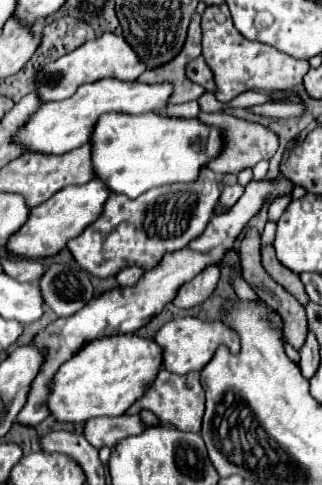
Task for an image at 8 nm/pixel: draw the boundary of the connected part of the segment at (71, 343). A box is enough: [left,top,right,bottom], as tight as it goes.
[16,179,292,427]

